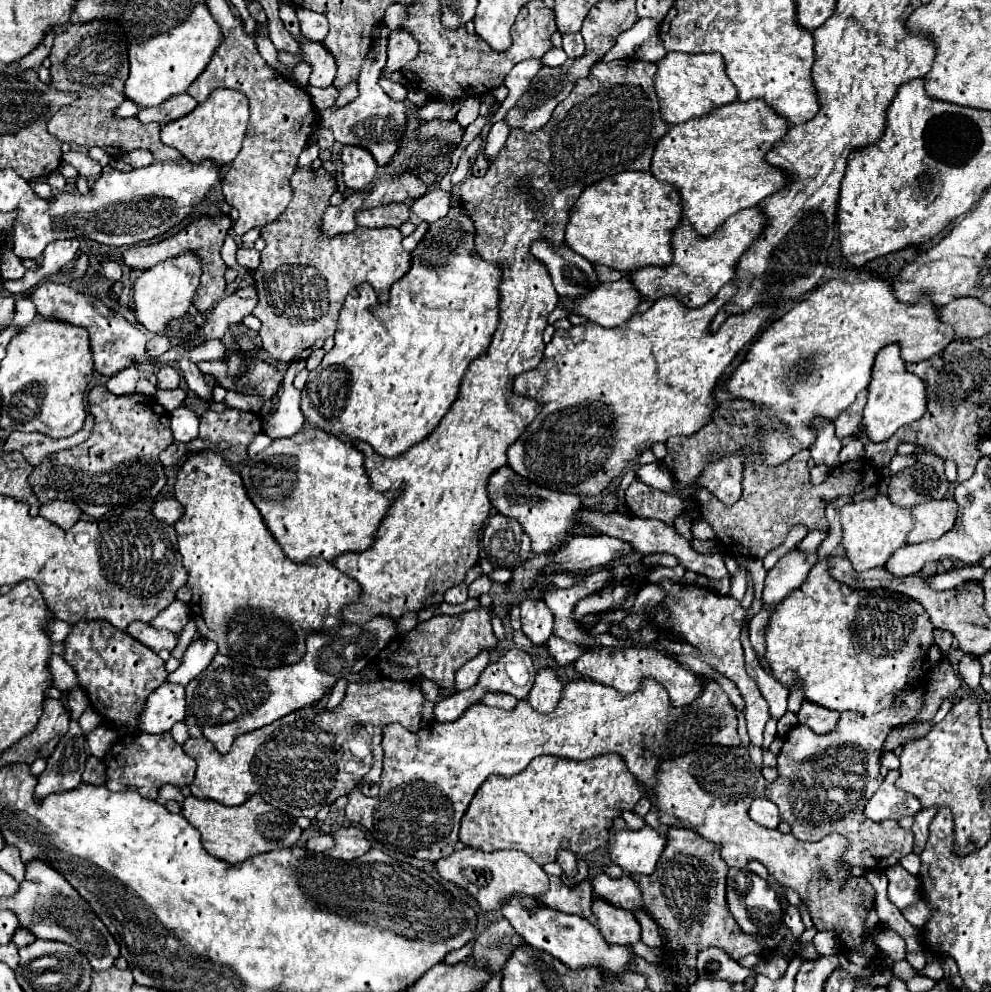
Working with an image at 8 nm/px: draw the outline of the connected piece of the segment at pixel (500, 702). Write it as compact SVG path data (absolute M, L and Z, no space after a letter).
M487 693L483 699L485 705L489 707L499 707L499 709L515 709L517 699L513 695L505 695L505 693Z

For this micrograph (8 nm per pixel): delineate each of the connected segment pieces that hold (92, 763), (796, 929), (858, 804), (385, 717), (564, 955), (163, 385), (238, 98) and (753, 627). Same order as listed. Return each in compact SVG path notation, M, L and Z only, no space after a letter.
M97 757L87 759L87 767L83 771L83 783L87 785L103 785L105 783L105 765Z
M789 907L787 911L785 911L785 925L791 929L791 933L795 935L795 937L801 937L801 933L805 931L805 925L803 925L803 921L801 921L801 911L799 911L799 907Z
M941 657L927 677L911 689L899 691L901 705L891 705L877 715L861 715L853 711L841 713L837 729L817 735L807 725L793 727L781 753L777 755L779 777L767 785L765 797L779 807L781 821L791 825L791 833L801 841L821 841L829 833L841 833L847 839L843 863L863 869L887 871L897 865L913 849L913 833L901 829L897 821L869 821L863 813L869 797L879 789L883 777L879 773L879 757L891 729L907 723L925 723L933 719L943 699L951 697L961 679L955 675L947 657Z
M381 679L369 683L351 683L347 687L347 695L333 711L321 711L315 713L315 709L301 709L297 713L289 713L281 717L281 721L275 721L273 725L267 725L265 729L251 731L247 735L241 735L233 741L233 747L227 755L221 755L213 743L205 737L193 739L189 737L183 743L183 751L195 757L197 761L197 773L195 781L191 785L191 795L197 799L211 799L227 807L241 805L251 795L259 793L269 805L299 817L305 815L309 819L315 817L315 813L325 805L331 805L337 797L349 795L359 783L369 785L373 789L379 785L381 775L381 731L389 723L401 723L407 731L417 733L419 729L427 727L435 721L435 703L429 701L419 683L411 681L393 681L393 679Z
M515 895L503 907L501 915L511 921L513 929L535 949L547 951L549 955L557 957L569 969L585 969L585 967L603 967L611 971L625 969L633 957L627 947L621 945L607 945L601 933L587 921L577 915L567 915L555 909L545 909L545 905L537 905L535 897L529 895Z
M165 365L157 371L157 389L175 389L175 387L179 387L179 381L181 381L181 377L179 377L177 369L173 369L169 365Z
M215 89L211 97L197 105L187 117L171 121L161 129L161 141L183 153L189 163L211 159L217 165L229 165L241 151L245 129L249 123L249 103L241 91Z
M763 607L763 611L751 619L751 625L749 625L749 639L751 639L751 645L755 647L755 651L759 653L761 667L763 667L767 673L771 673L771 669L765 665L765 661L763 661L763 657L761 657L761 653L763 653L763 637L765 637L767 621L769 621L769 609Z

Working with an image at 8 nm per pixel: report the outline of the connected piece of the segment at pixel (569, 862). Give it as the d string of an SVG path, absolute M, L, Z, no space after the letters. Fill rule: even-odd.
M571 851L557 853L557 863L561 865L561 869L563 869L563 873L567 877L575 877L577 875L577 857Z

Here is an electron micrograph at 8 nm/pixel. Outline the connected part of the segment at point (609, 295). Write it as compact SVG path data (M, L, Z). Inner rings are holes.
M625 275L615 283L599 283L589 297L581 297L581 301L573 305L573 313L587 317L595 325L615 327L623 325L635 313L637 305L639 293Z

